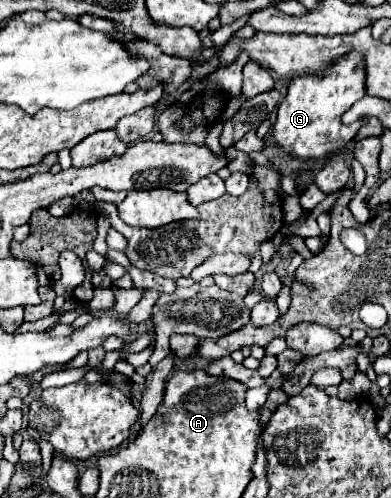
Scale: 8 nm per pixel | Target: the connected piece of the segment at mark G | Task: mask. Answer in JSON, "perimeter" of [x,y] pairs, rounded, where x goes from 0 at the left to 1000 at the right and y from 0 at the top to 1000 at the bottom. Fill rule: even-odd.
{"perimeter":[[[890,106],[885,114],[859,122],[859,131],[839,135],[834,147],[747,155],[737,187],[716,207],[711,235],[696,251],[696,283],[742,319],[772,327],[834,319],[844,307],[875,299],[910,275],[926,247],[875,251],[870,235],[931,191],[931,118],[921,114],[921,106]]]}

